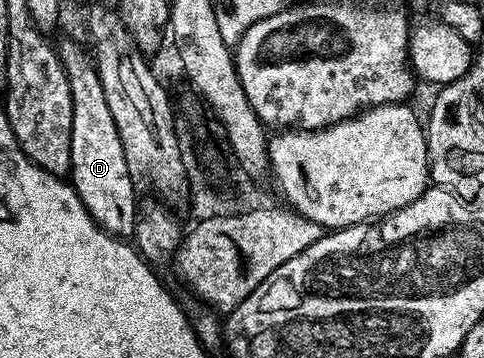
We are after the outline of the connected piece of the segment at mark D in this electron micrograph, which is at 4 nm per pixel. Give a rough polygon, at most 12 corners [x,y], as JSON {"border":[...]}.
{"border":[[58,44],[74,102],[70,183],[99,228],[131,237],[137,185],[93,57]]}

